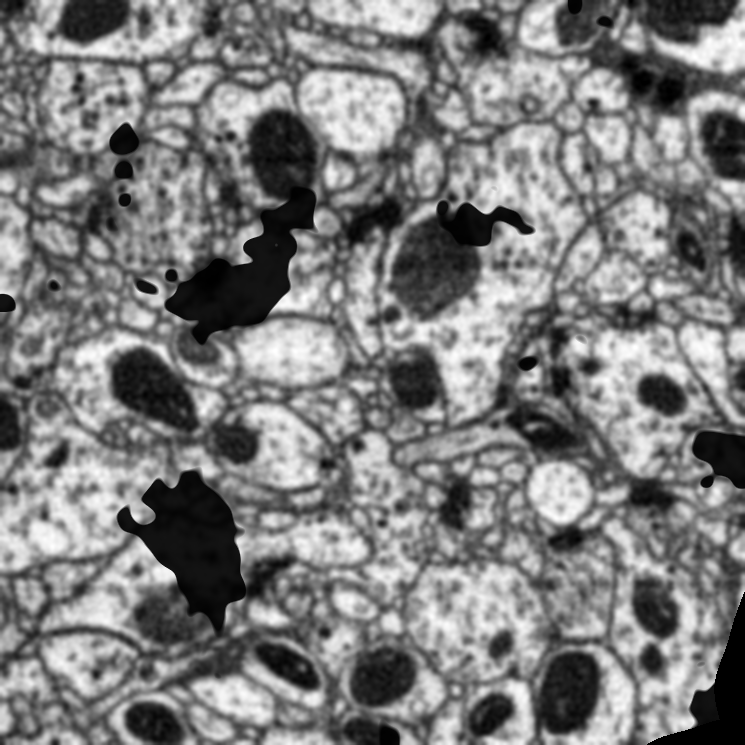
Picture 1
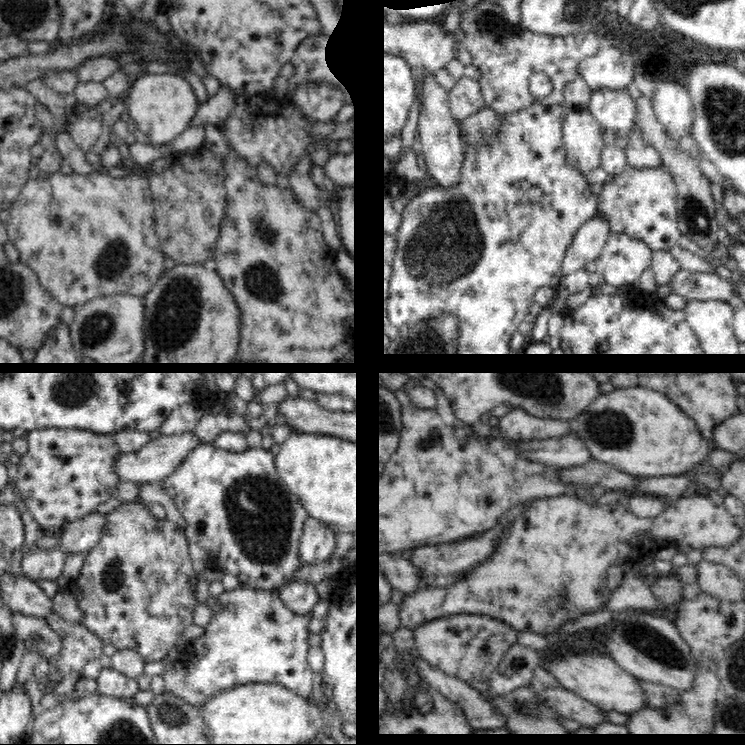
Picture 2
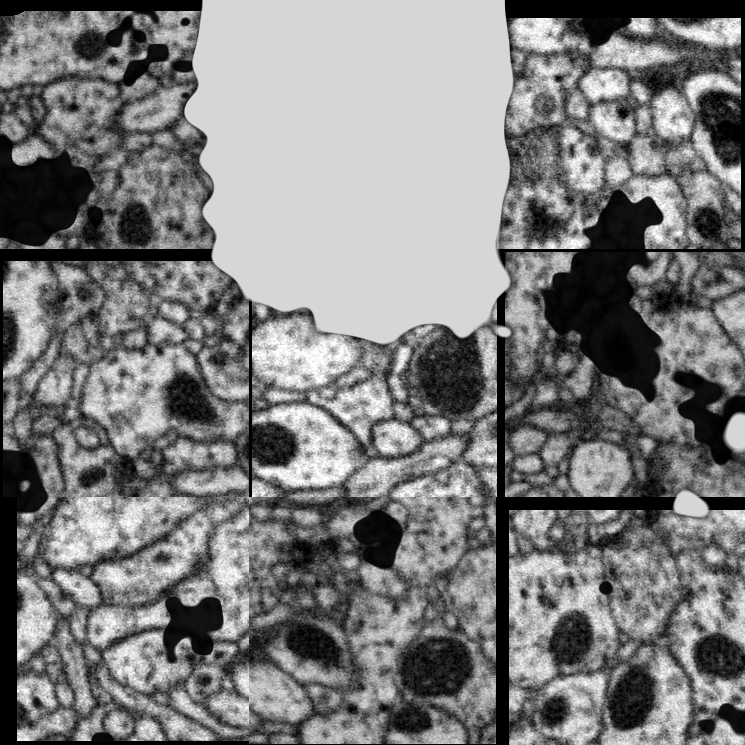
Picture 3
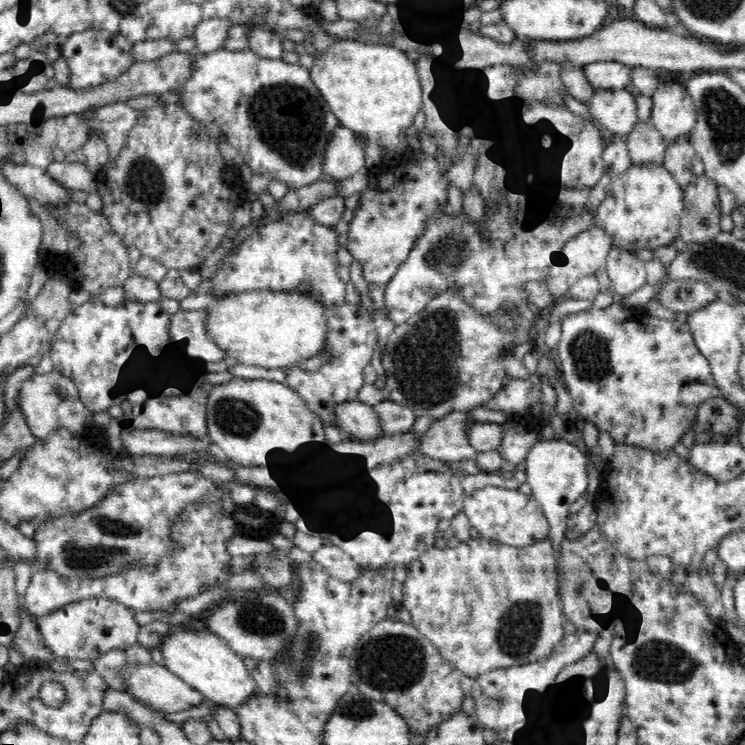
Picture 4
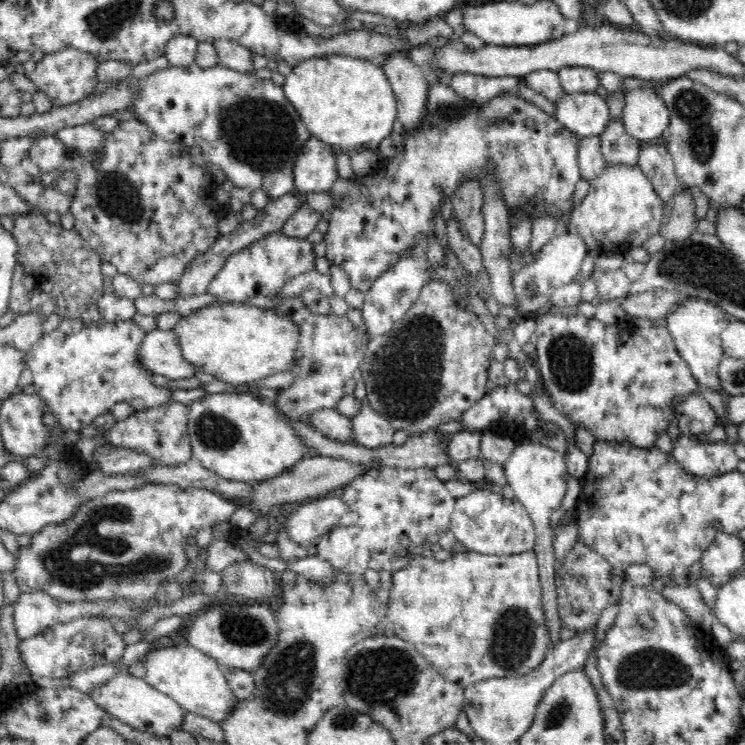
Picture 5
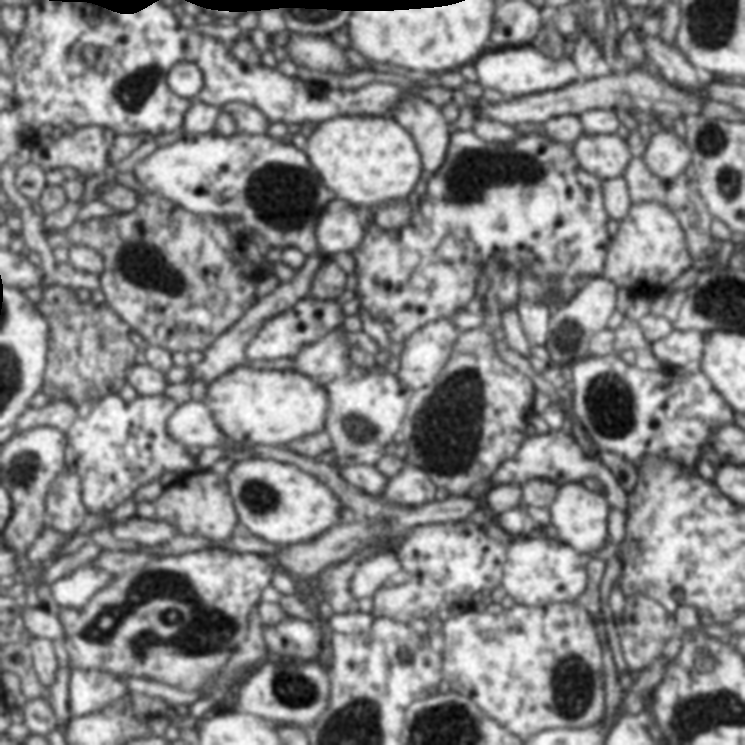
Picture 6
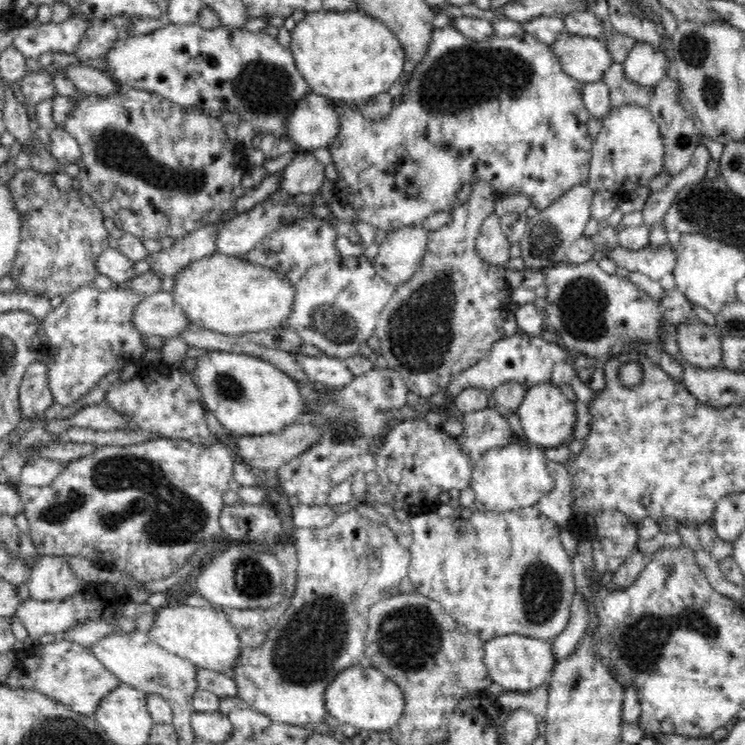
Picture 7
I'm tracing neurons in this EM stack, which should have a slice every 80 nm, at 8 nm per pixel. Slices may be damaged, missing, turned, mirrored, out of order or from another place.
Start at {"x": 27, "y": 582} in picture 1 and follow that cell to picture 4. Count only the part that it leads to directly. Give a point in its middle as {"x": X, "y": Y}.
{"x": 21, "y": 548}

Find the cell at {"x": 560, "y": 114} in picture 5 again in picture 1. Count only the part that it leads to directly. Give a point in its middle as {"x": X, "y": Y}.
{"x": 611, "y": 133}

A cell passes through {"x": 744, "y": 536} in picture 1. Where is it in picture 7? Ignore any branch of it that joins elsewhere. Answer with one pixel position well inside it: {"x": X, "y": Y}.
{"x": 733, "y": 514}

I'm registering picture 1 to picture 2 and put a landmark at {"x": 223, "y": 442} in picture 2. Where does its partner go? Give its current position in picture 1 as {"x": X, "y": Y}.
{"x": 240, "y": 71}

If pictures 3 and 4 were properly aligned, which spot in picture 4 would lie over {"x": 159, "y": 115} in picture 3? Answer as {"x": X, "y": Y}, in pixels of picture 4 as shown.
{"x": 181, "y": 77}

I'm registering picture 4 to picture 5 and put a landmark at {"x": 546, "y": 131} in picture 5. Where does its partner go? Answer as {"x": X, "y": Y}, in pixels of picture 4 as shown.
{"x": 569, "y": 122}

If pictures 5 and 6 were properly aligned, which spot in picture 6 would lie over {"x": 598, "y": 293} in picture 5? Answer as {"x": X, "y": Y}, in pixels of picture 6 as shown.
{"x": 636, "y": 337}

